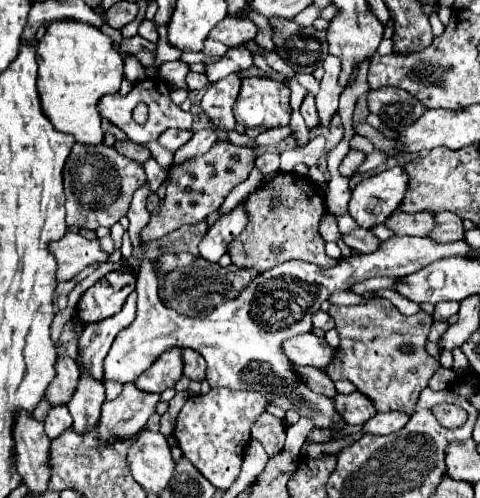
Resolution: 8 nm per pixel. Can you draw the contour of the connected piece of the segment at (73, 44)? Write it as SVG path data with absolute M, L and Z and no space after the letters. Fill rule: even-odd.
M62 18L52 22L44 38L38 42L36 60L42 108L54 128L72 134L80 144L104 144L96 102L104 94L118 92L124 78L124 58L118 50L114 50L112 38L106 36L98 26L74 18Z

